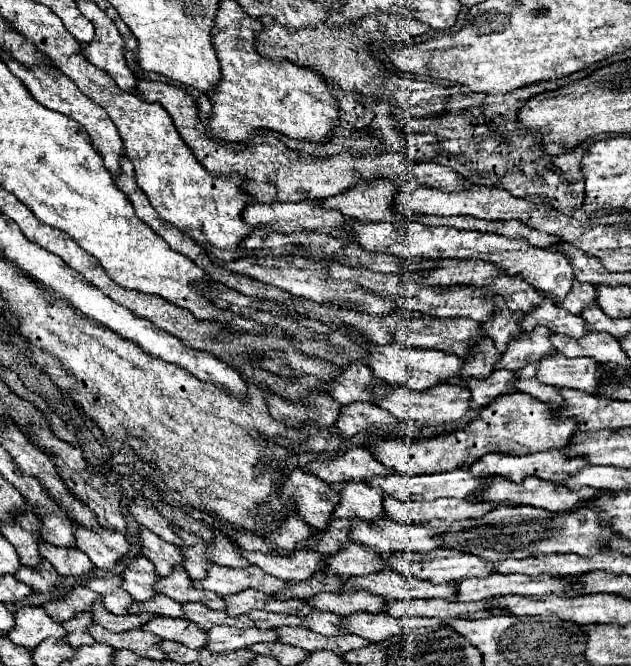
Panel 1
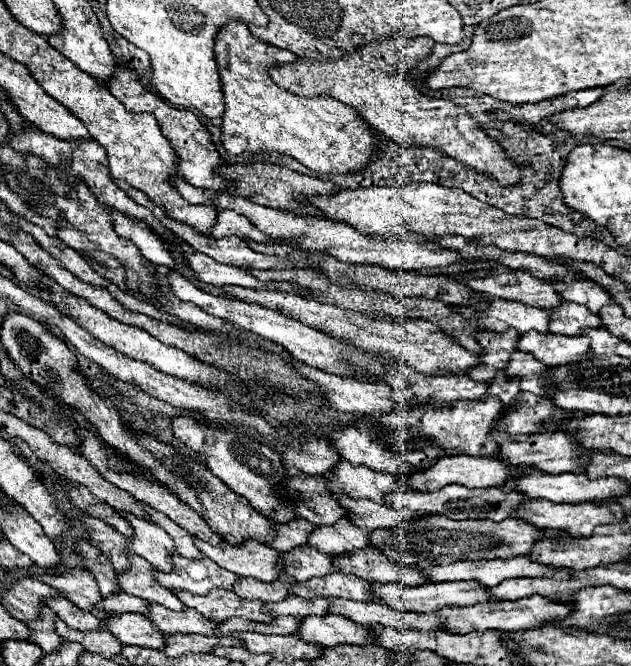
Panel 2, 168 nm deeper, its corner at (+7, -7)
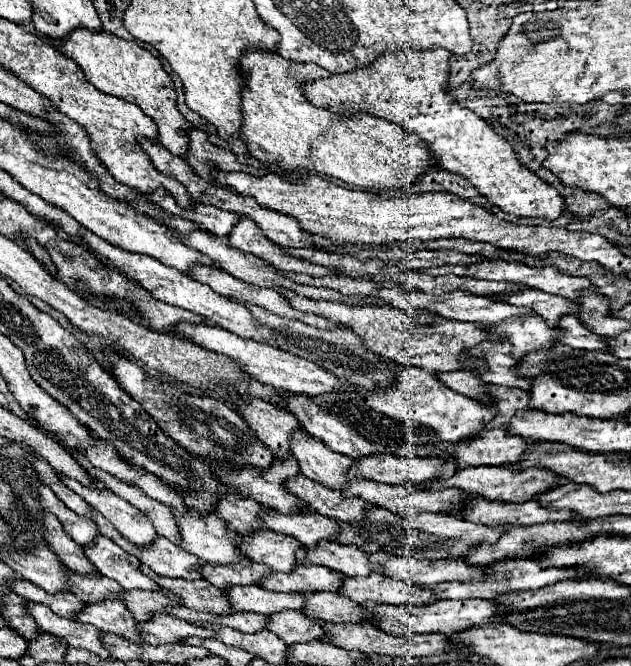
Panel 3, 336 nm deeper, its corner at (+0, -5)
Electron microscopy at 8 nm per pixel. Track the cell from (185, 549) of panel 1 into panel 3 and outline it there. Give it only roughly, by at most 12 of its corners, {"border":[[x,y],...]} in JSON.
{"border":[[58,476],[136,546],[158,536],[140,510],[110,490]]}

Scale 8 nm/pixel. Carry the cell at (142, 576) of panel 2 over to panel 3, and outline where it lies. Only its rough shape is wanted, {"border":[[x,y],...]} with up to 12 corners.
{"border":[[96,536],[82,550],[100,574],[124,590],[158,590],[138,558]]}

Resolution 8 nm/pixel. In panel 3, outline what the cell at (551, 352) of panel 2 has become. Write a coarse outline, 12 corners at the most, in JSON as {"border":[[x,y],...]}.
{"border":[[538,314],[490,326],[512,344],[520,360],[536,348],[550,348],[558,330]]}

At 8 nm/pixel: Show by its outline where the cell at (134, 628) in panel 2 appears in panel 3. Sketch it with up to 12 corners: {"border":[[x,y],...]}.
{"border":[[120,600],[86,604],[76,620],[142,642]]}

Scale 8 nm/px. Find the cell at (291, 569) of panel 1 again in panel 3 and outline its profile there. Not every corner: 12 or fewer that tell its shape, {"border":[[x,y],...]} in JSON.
{"border":[[172,510],[182,550],[212,564],[244,558],[214,514]]}

